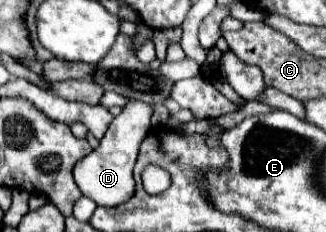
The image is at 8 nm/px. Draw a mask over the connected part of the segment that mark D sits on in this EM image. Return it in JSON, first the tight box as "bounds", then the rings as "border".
{"bounds":[74,101,152,207],"border":[[[128,101],[118,117],[110,123],[104,139],[100,141],[100,147],[94,149],[88,157],[76,163],[74,167],[74,181],[82,195],[92,199],[100,207],[114,207],[122,205],[132,197],[136,191],[136,183],[132,177],[132,169],[138,157],[140,141],[146,137],[150,131],[150,117],[152,117],[152,107],[144,105],[144,101]]]}

